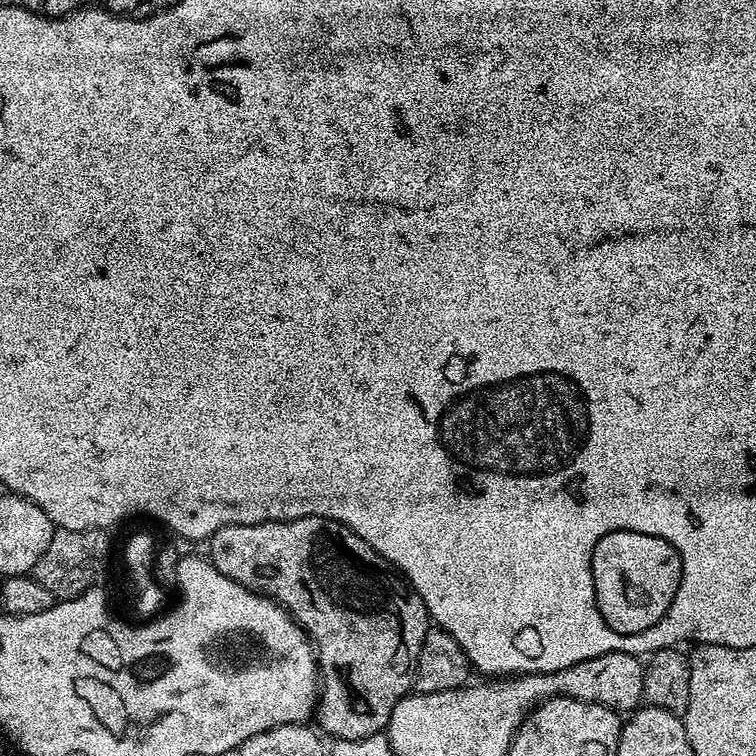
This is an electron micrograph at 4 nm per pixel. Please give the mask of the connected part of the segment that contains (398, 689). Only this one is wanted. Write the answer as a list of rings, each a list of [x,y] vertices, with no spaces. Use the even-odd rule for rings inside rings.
[[[307,516],[298,518],[296,521],[304,522],[304,532],[248,532],[248,536],[264,536],[270,538],[268,542],[276,544],[276,550],[288,550],[290,552],[290,586],[286,592],[278,592],[280,596],[276,600],[277,605],[285,608],[292,616],[293,621],[299,624],[308,634],[308,639],[312,641],[316,649],[316,663],[318,665],[318,699],[314,709],[315,719],[320,719],[318,728],[321,733],[329,734],[330,737],[340,739],[364,739],[368,735],[384,732],[388,727],[388,720],[395,704],[404,696],[409,695],[414,684],[414,669],[416,666],[416,656],[420,653],[420,644],[426,638],[430,630],[430,617],[422,598],[412,589],[405,577],[397,574],[396,567],[386,558],[382,558],[377,552],[368,546],[365,540],[360,540],[354,530],[350,530],[342,522],[322,518],[321,516]]]

